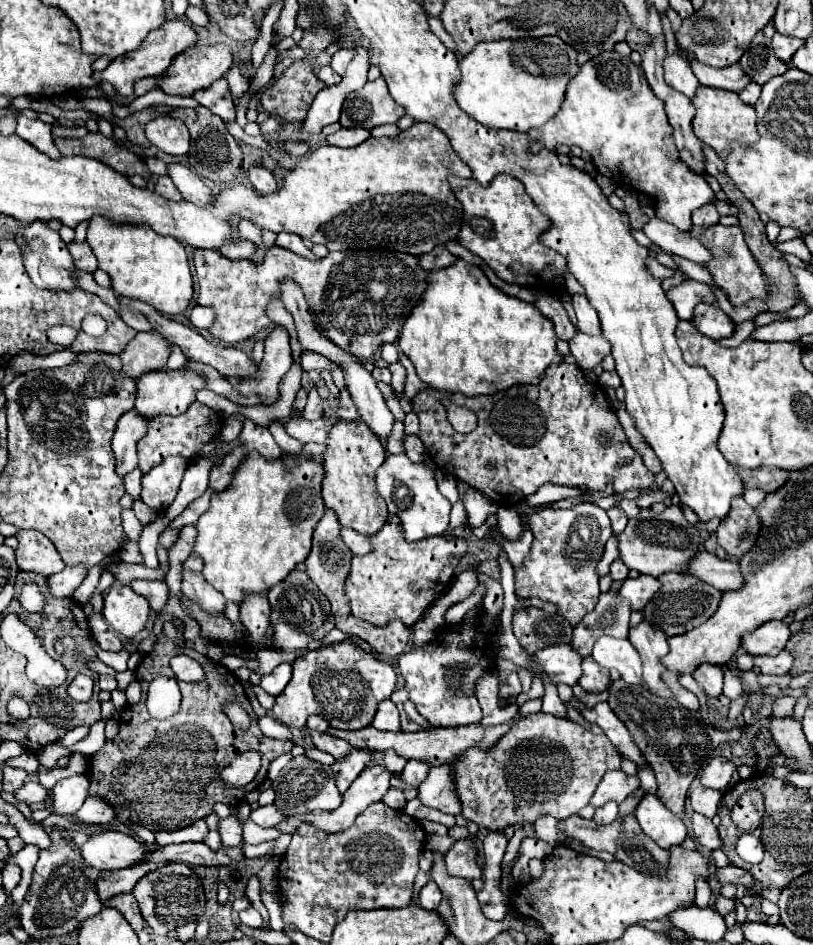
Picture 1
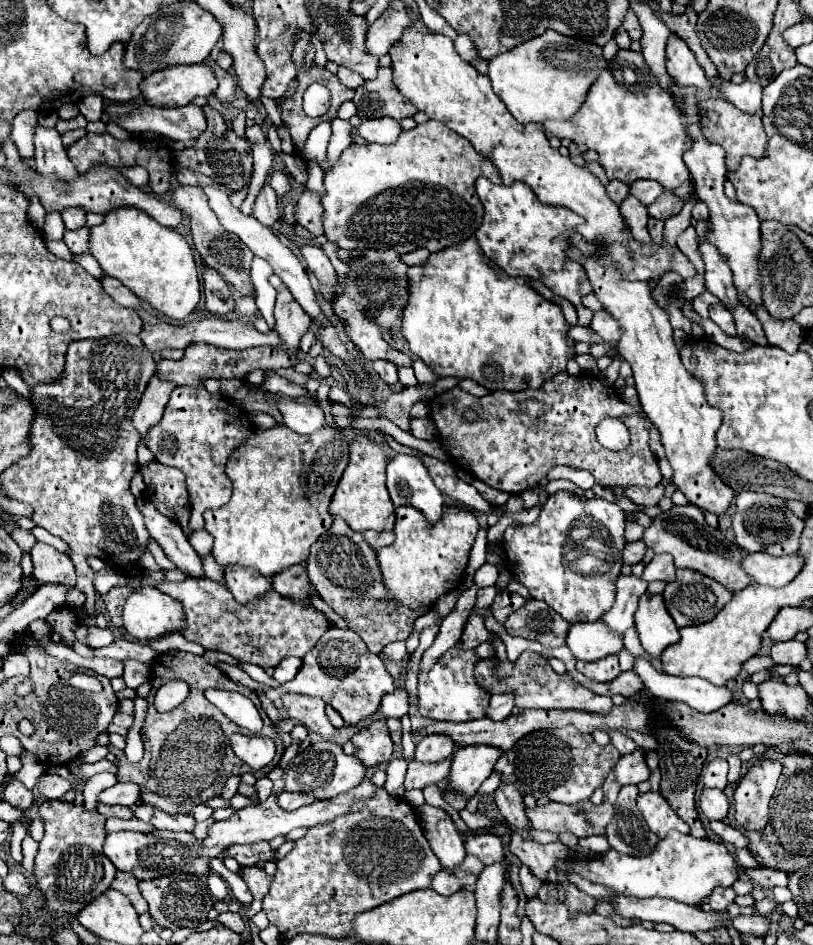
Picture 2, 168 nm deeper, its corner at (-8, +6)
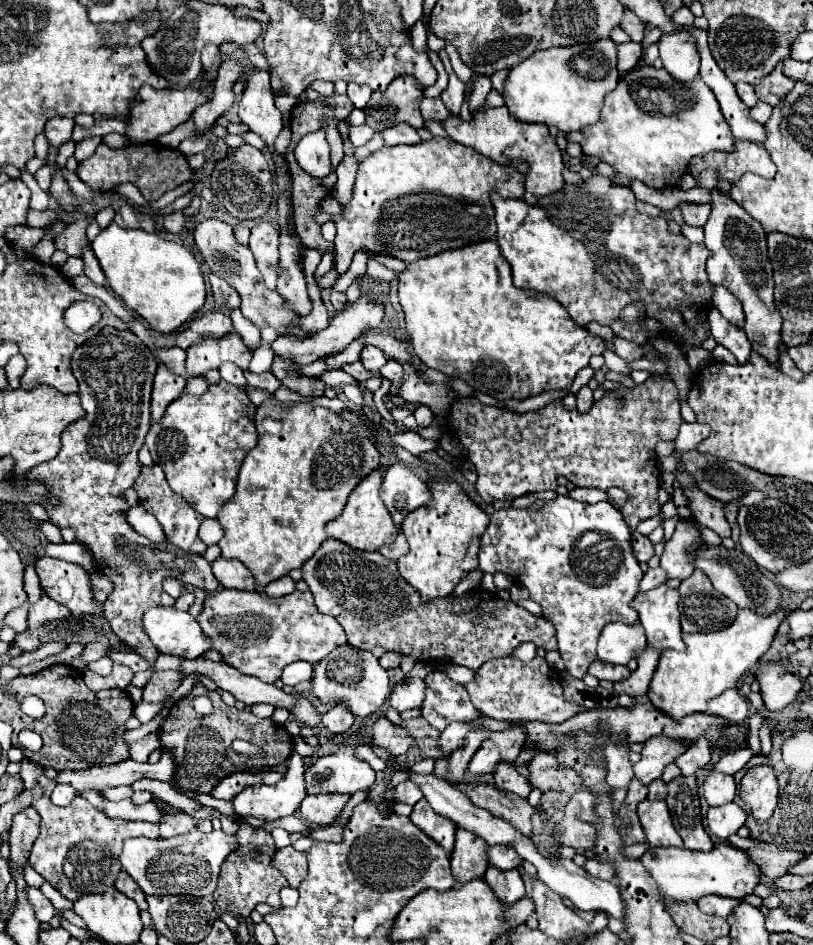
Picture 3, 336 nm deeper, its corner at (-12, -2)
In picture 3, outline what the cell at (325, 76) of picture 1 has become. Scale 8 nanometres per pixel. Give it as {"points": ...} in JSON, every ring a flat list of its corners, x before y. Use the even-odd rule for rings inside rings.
{"points":[[348,84,348,96,354,102,356,108,364,108,366,102,370,100,372,90,368,86,358,86,358,84]]}

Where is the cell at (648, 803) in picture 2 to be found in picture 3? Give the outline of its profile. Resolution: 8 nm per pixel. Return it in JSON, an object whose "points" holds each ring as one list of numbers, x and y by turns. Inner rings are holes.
{"points":[[644,800,638,804,640,824,646,832,650,846,682,846,682,838,672,826,670,812,664,800]]}

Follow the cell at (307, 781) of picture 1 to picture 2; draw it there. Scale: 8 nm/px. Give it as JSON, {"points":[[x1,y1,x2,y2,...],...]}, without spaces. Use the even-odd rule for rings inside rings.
{"points":[[316,742,304,752,296,754,286,772,286,790,290,792,310,792,318,800,334,798,350,788,356,788,362,778,366,778,368,768,356,756,344,754,342,746,336,742]]}

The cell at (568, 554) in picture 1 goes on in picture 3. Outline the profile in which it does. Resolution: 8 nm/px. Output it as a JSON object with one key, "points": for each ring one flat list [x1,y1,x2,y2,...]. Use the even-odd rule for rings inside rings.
{"points":[[556,496,546,502,540,512,530,512,526,508,506,508,492,514,486,532,480,538,480,570,482,572,506,572,514,582,522,582,528,588,530,598,542,606,542,616,550,620,556,628,558,652,566,670,574,678,584,678,588,666,596,660,596,642,602,628,610,622,638,624,638,612,630,606,638,594,638,580,642,570,632,554,632,532,624,522,618,508,610,502,586,504,572,500,570,496],[586,532,602,534,602,540,594,546,580,546]]}

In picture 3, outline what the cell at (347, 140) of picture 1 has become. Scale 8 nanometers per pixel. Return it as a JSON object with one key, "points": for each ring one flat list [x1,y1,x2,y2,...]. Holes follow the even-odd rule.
{"points":[[398,124,392,128,382,130,382,138,384,138,384,146,400,146,400,144,418,144,422,142,422,138,416,134,414,128,410,128,408,124]]}

